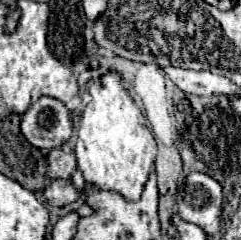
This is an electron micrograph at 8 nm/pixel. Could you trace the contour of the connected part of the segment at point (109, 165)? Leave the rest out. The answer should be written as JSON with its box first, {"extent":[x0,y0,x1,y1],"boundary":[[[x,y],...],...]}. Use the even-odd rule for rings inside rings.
{"extent":[76,74,156,200],"boundary":[[[120,74],[100,76],[102,84],[90,84],[92,102],[86,104],[76,140],[76,162],[86,184],[98,190],[110,190],[122,194],[126,200],[138,200],[144,184],[154,170],[156,160],[156,140],[146,126],[146,118],[140,108],[130,98]]]}

